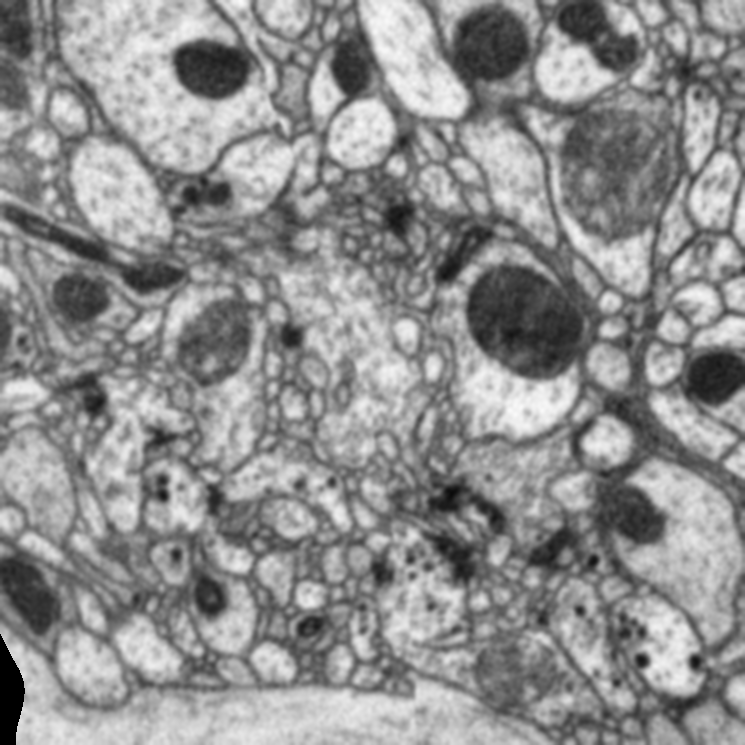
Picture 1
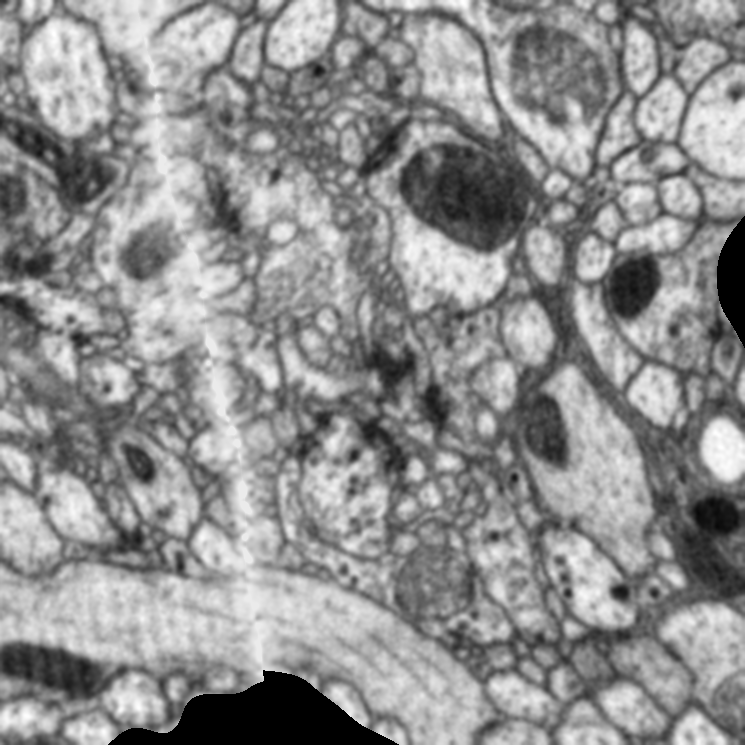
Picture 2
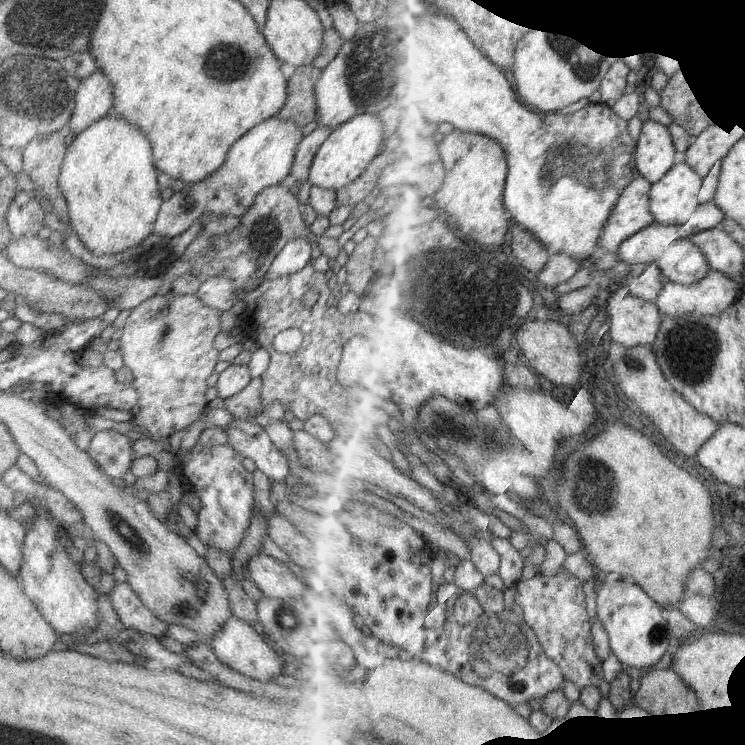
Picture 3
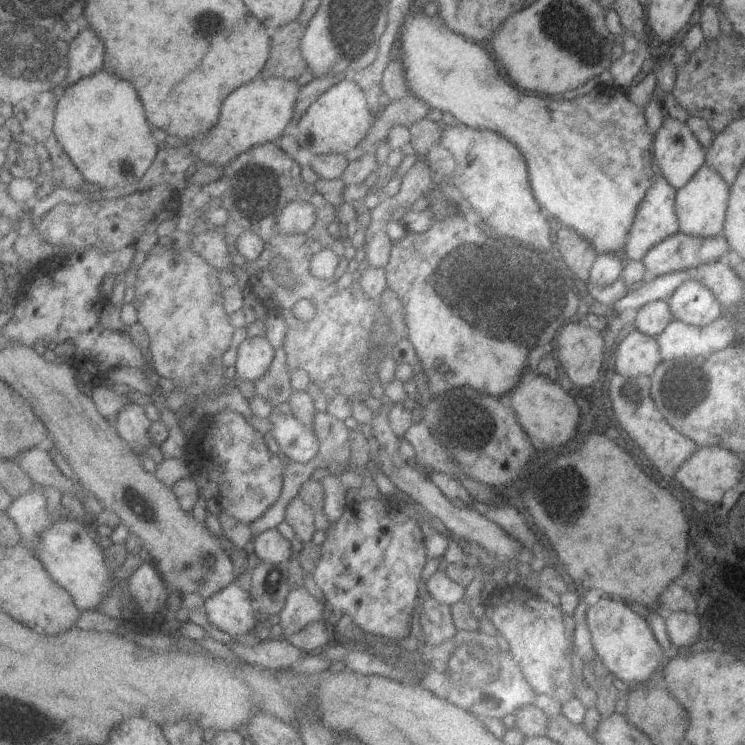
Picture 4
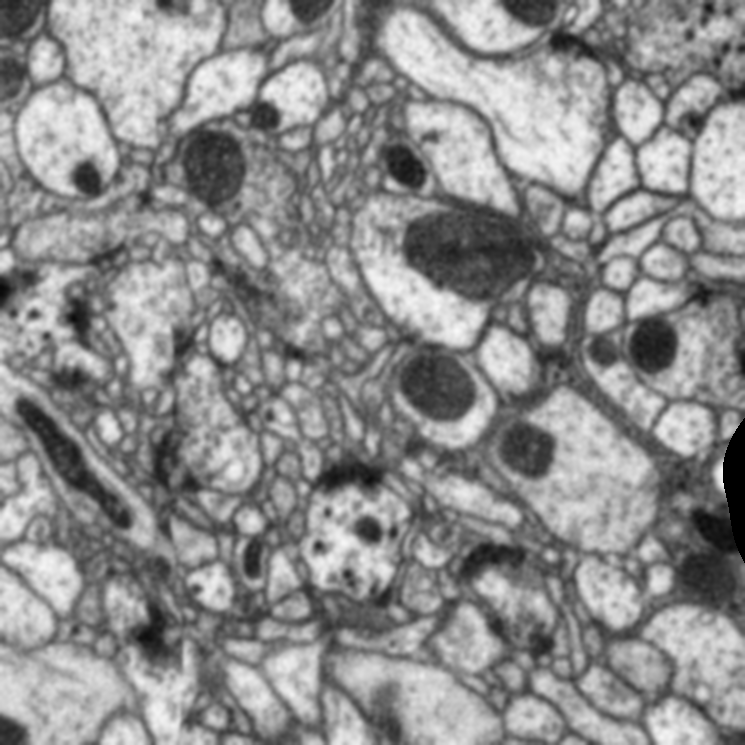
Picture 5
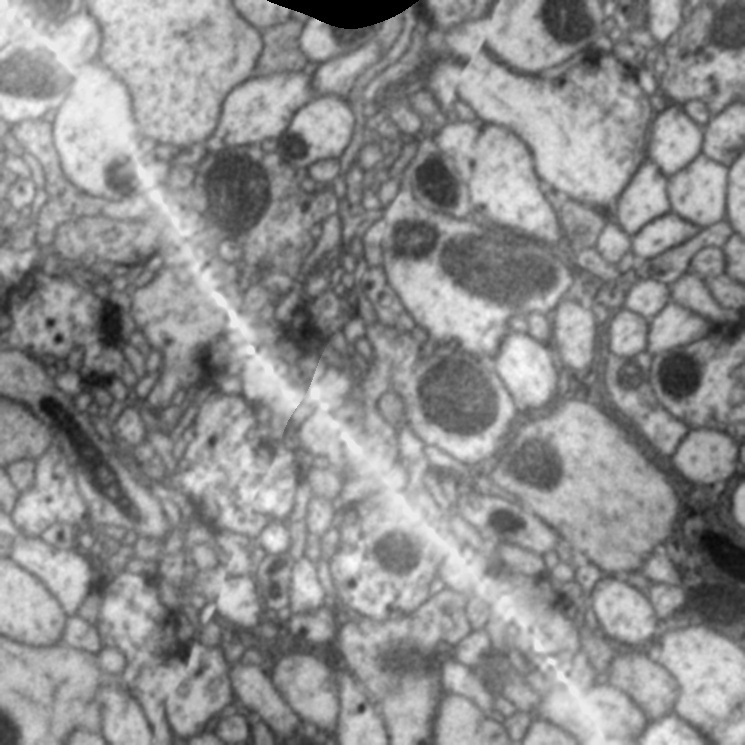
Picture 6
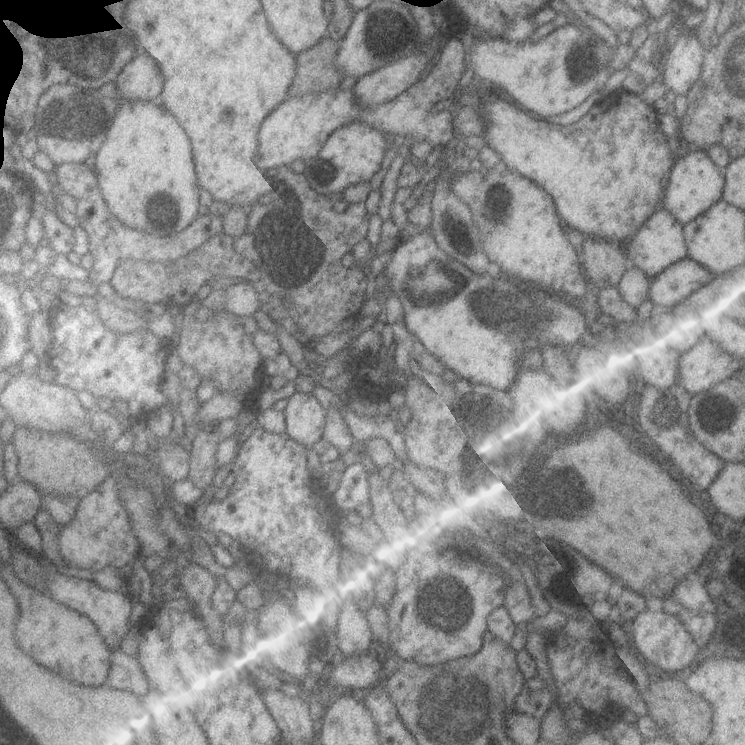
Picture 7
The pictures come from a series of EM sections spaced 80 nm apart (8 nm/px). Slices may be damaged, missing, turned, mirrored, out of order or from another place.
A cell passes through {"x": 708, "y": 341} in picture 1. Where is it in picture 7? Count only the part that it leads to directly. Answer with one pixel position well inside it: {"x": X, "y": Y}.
{"x": 708, "y": 364}

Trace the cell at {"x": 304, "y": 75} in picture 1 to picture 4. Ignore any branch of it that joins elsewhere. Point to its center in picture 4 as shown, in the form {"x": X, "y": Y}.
{"x": 288, "y": 61}

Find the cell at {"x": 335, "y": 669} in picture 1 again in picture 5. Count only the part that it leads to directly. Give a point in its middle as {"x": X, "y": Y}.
{"x": 284, "y": 579}

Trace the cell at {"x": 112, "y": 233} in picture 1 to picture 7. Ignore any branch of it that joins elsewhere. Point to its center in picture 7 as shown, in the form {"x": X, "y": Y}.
{"x": 147, "y": 169}

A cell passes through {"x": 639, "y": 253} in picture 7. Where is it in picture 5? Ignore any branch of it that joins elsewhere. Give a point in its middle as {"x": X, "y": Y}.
{"x": 615, "y": 176}

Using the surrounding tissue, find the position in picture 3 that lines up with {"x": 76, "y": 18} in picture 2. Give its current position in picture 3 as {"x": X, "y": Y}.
{"x": 124, "y": 130}

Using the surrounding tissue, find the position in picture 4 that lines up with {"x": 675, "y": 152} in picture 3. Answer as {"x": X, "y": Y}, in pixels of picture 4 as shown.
{"x": 699, "y": 150}

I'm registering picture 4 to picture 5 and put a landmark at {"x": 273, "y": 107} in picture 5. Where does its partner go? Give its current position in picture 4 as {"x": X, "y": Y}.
{"x": 313, "y": 133}

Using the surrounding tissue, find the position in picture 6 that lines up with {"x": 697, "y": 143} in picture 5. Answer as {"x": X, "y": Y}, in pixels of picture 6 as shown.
{"x": 735, "y": 171}

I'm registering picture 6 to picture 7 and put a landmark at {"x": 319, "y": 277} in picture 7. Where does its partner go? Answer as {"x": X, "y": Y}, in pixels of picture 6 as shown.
{"x": 263, "y": 224}

